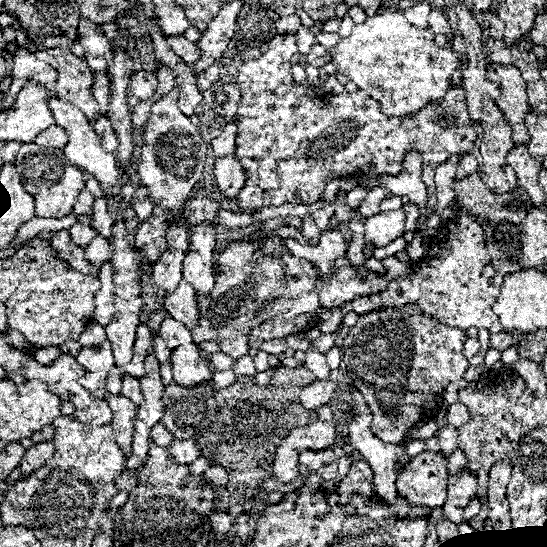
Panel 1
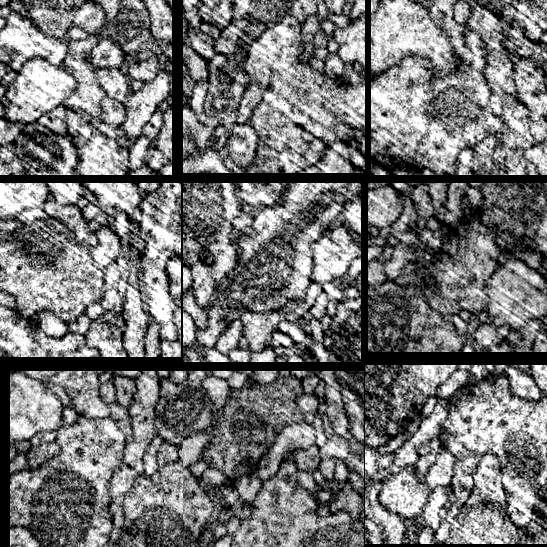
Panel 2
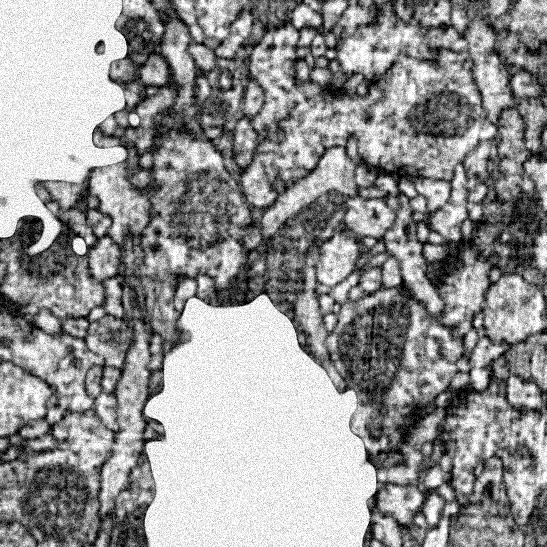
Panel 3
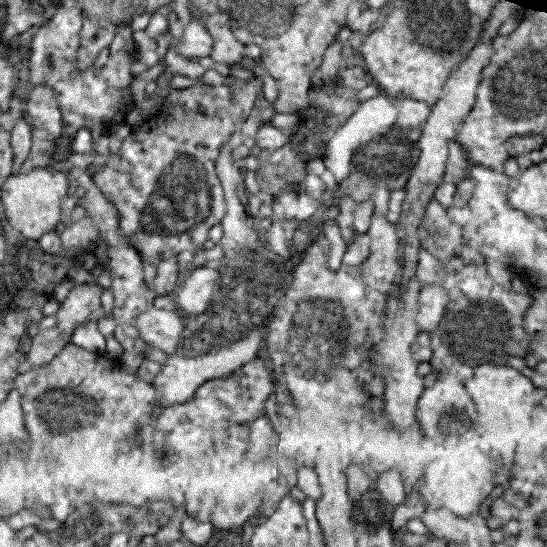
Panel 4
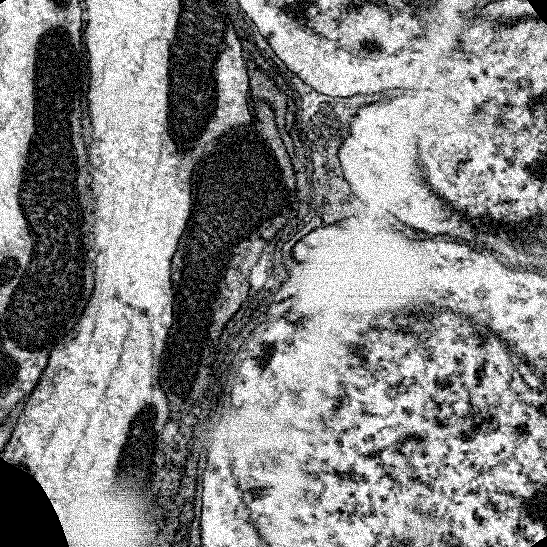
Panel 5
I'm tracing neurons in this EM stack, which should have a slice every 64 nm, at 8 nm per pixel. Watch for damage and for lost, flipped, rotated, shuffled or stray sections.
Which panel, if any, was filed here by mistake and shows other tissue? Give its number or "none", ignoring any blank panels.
5

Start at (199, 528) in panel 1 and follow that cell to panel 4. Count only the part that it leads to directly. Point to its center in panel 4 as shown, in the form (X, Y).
(428, 31)

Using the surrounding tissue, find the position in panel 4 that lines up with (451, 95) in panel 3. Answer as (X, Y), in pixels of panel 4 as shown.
(50, 426)

